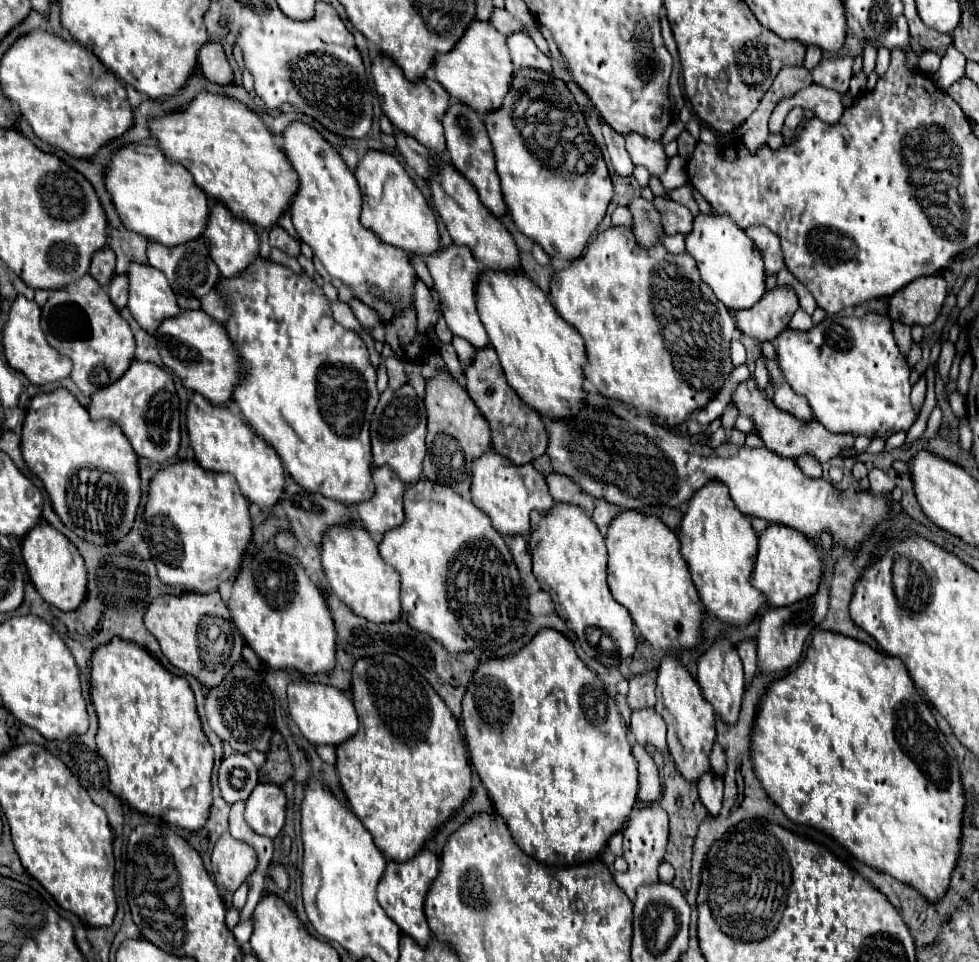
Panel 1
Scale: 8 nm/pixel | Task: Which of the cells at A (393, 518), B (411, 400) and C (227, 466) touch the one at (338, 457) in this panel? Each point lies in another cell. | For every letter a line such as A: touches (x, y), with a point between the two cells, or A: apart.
A: touches (373, 491)
B: touches (369, 431)
C: touches (265, 440)

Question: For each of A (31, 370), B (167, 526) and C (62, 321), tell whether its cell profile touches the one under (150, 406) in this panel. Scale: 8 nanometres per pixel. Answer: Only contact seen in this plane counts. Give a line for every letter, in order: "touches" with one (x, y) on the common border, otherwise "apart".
A: apart
B: touches (168, 461)
C: touches (115, 381)

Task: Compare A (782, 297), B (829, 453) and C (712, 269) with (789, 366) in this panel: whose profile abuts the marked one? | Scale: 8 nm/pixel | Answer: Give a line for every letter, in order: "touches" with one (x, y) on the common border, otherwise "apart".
A: touches (779, 333)
B: touches (832, 430)
C: apart

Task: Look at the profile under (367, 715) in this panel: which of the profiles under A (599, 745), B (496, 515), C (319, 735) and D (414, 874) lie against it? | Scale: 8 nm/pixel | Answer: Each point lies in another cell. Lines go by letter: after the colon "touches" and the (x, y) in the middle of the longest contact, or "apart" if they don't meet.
A: touches (468, 756)
B: apart
C: touches (357, 718)
D: touches (408, 858)

